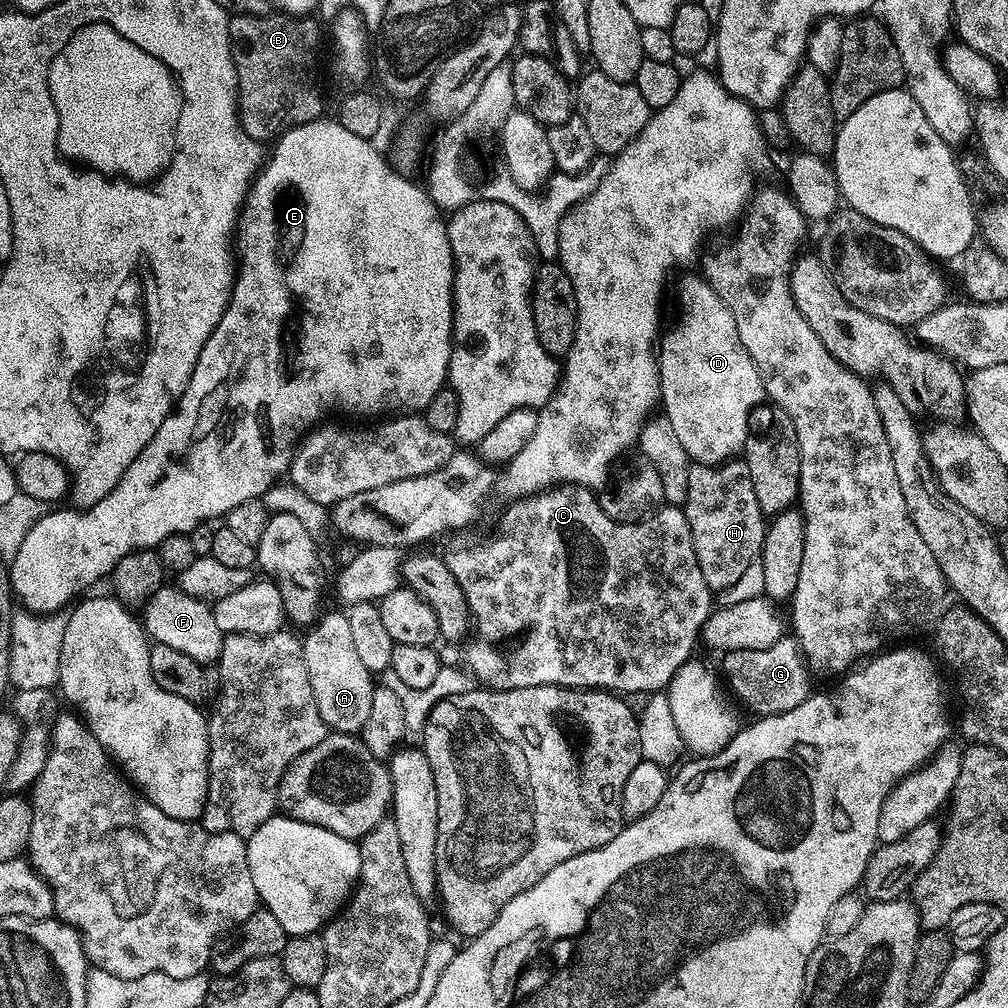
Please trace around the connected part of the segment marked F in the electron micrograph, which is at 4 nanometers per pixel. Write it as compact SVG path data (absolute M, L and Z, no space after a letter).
M161 586L143 605L142 623L145 633L157 644L174 646L174 650L190 654L194 662L205 666L215 665L220 659L225 633L220 632L218 622L214 622L212 604L186 594L179 586L168 587Z

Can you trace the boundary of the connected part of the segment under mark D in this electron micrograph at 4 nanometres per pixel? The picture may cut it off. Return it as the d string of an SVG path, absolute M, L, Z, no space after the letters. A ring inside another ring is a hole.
M703 275L684 276L680 280L680 313L676 316L676 325L665 336L663 333L659 337L658 371L660 374L658 400L662 406L664 403L664 408L662 408L663 415L667 416L670 426L674 426L674 431L678 434L678 439L682 442L682 446L686 449L689 460L698 464L721 465L729 458L735 457L743 449L748 437L748 419L750 414L760 404L765 403L764 383L758 374L758 366L754 366L750 354L746 354L746 346L742 346L742 338L738 338L738 326L734 322L734 314L730 314L726 302L722 302L722 298L718 298L718 294L714 294L714 290L708 285L708 281L704 279Z

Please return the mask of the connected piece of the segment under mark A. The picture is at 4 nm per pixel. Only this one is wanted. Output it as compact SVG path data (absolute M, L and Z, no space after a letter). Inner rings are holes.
M341 611L328 612L323 616L324 613L302 636L306 674L310 674L310 690L314 690L314 702L318 702L318 714L322 714L322 722L332 732L356 734L370 714L374 676L358 659L347 615Z

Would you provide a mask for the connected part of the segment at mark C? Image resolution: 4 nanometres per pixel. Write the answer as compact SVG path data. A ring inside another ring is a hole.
M557 484L553 487L543 489L531 494L521 495L520 500L516 500L504 513L500 516L500 525L496 528L496 537L493 540L480 540L477 544L460 544L457 548L452 548L449 552L443 553L446 566L450 570L450 574L454 576L466 602L468 603L468 614L470 617L470 635L467 637L468 645L464 648L464 660L467 671L474 677L477 685L490 688L494 692L502 690L518 690L526 686L542 686L543 684L559 684L561 688L582 688L585 690L607 690L613 694L628 694L624 692L644 692L643 694L656 694L661 690L667 689L668 683L674 678L676 671L683 664L689 663L693 659L692 651L696 648L696 639L701 639L704 624L708 617L714 611L712 598L714 592L708 588L706 581L702 578L702 569L698 566L698 558L695 557L694 542L691 538L690 522L687 521L683 507L680 506L661 506L652 513L646 520L639 520L636 524L623 524L622 522L614 522L610 518L610 514L606 514L602 510L597 493L591 488L584 488L581 484Z

